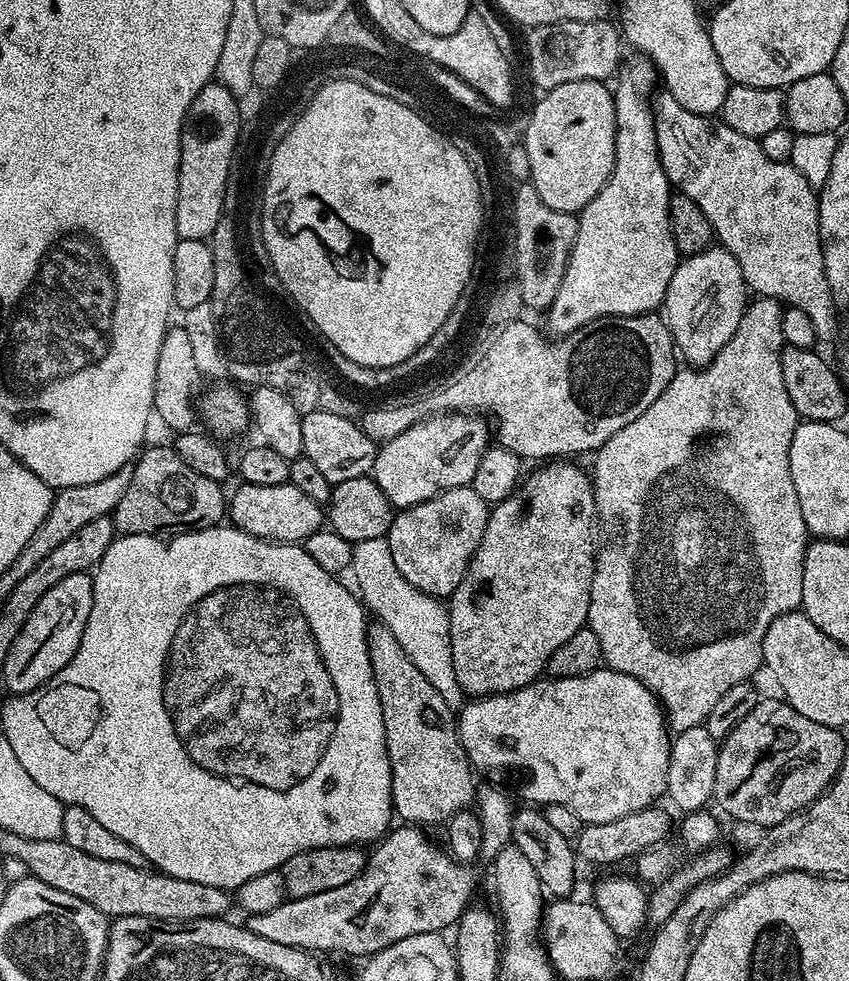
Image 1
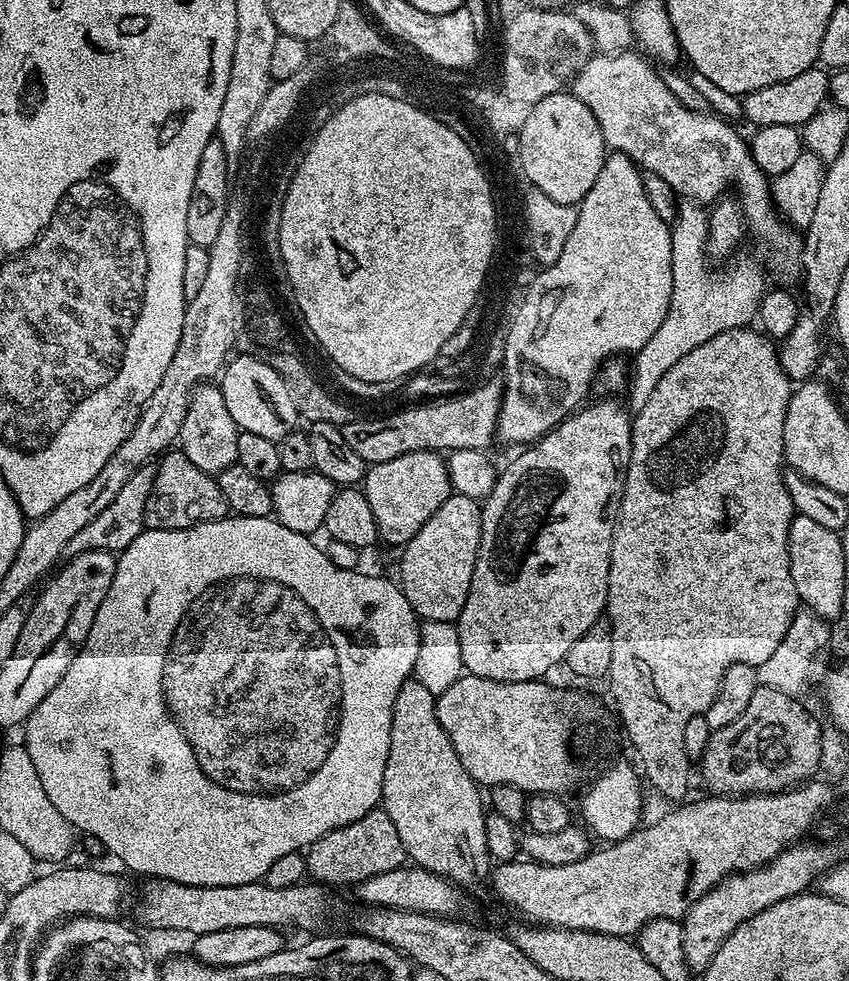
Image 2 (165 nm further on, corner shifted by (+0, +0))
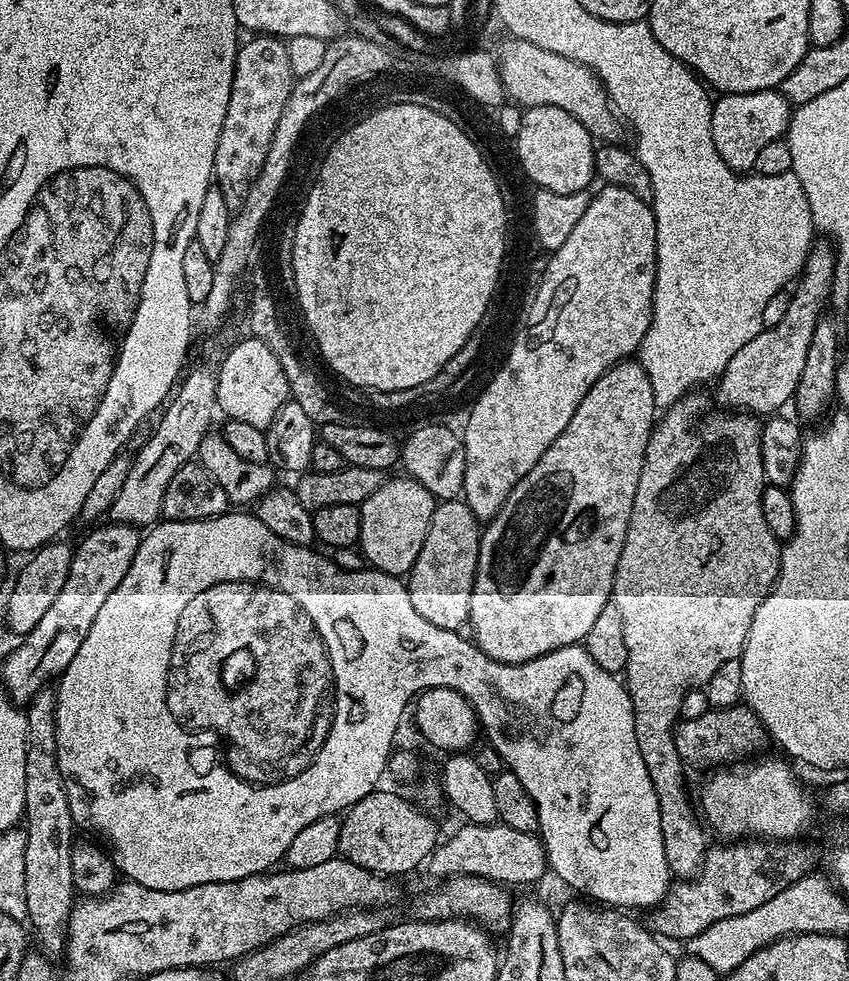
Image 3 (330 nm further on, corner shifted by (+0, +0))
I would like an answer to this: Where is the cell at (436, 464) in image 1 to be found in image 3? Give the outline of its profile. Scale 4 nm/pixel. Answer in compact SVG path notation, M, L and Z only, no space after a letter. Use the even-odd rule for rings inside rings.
M399 475L393 480L392 477L385 479L384 484L366 498L366 502L358 505L362 518L358 548L375 571L404 578L412 571L414 562L418 562L418 554L422 554L438 501L413 476Z

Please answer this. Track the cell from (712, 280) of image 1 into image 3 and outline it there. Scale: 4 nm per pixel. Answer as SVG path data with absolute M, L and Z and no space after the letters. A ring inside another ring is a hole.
M774 88L742 94L724 94L719 99L712 105L710 118L714 146L718 154L722 154L722 162L726 162L726 166L733 168L737 174L751 173L763 147L785 135L793 109L784 93Z

